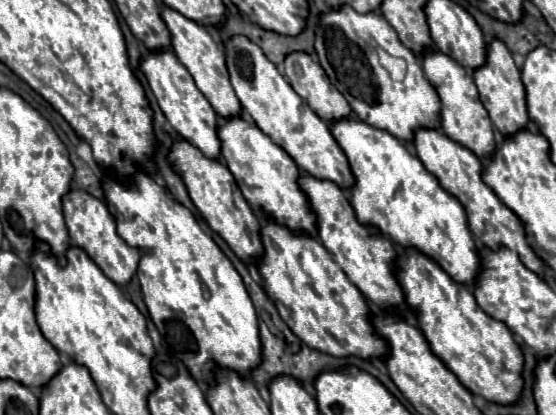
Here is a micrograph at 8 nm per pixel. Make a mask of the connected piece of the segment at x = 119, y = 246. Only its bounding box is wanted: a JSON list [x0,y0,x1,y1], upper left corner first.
[64,189,140,287]

